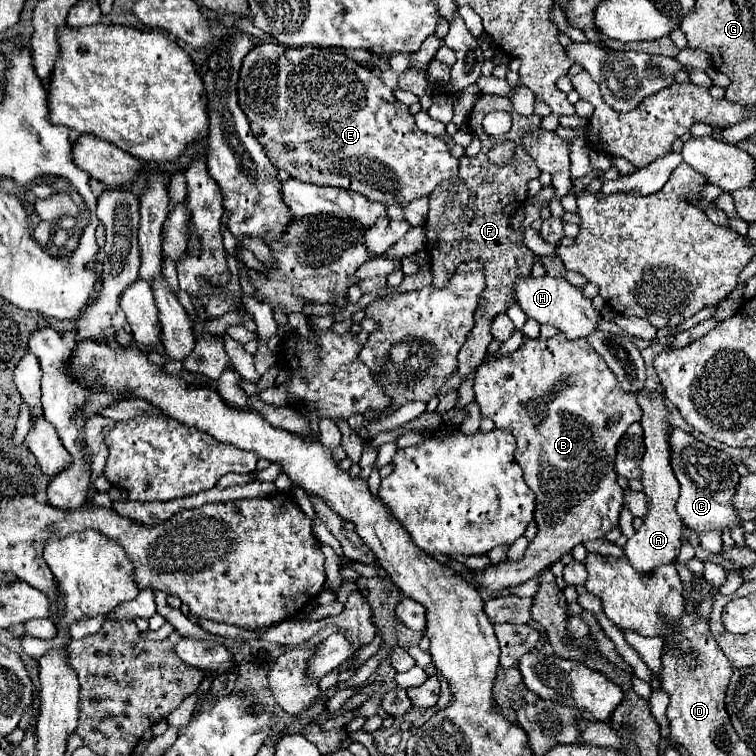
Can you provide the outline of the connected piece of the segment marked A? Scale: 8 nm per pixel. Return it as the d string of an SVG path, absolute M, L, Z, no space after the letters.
M638 393L638 403L644 411L640 425L644 429L644 443L646 443L646 453L640 461L640 471L642 471L642 485L644 485L644 495L648 501L648 513L644 517L642 527L634 533L634 537L624 545L624 555L632 563L632 567L638 573L650 573L662 563L670 563L674 557L680 553L680 529L682 529L682 519L676 513L676 499L678 499L678 481L674 477L674 471L670 467L670 445L668 445L668 433L670 425L666 421L668 409L664 407L662 399L654 393Z

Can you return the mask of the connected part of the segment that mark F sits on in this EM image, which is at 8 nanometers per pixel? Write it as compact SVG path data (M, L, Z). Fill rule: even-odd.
M480 95L478 101L474 103L468 125L470 131L478 135L482 143L480 157L460 159L458 181L442 181L442 185L434 189L434 193L430 195L430 215L424 223L424 231L428 239L426 251L430 255L434 287L444 287L444 283L448 283L450 277L454 277L454 273L458 271L458 265L466 261L480 261L484 269L486 289L482 291L482 297L478 301L476 325L458 353L458 375L462 381L484 361L488 345L492 341L492 333L490 333L492 319L500 313L506 313L506 309L514 303L514 283L518 277L530 275L532 259L534 259L534 253L524 243L524 233L512 227L512 217L524 205L528 197L528 181L538 177L540 169L530 161L530 157L526 157L526 149L522 147L516 147L512 165L496 167L488 163L486 153L492 145L496 145L496 139L482 129L482 119L494 109L512 111L510 99L498 95L492 97Z

